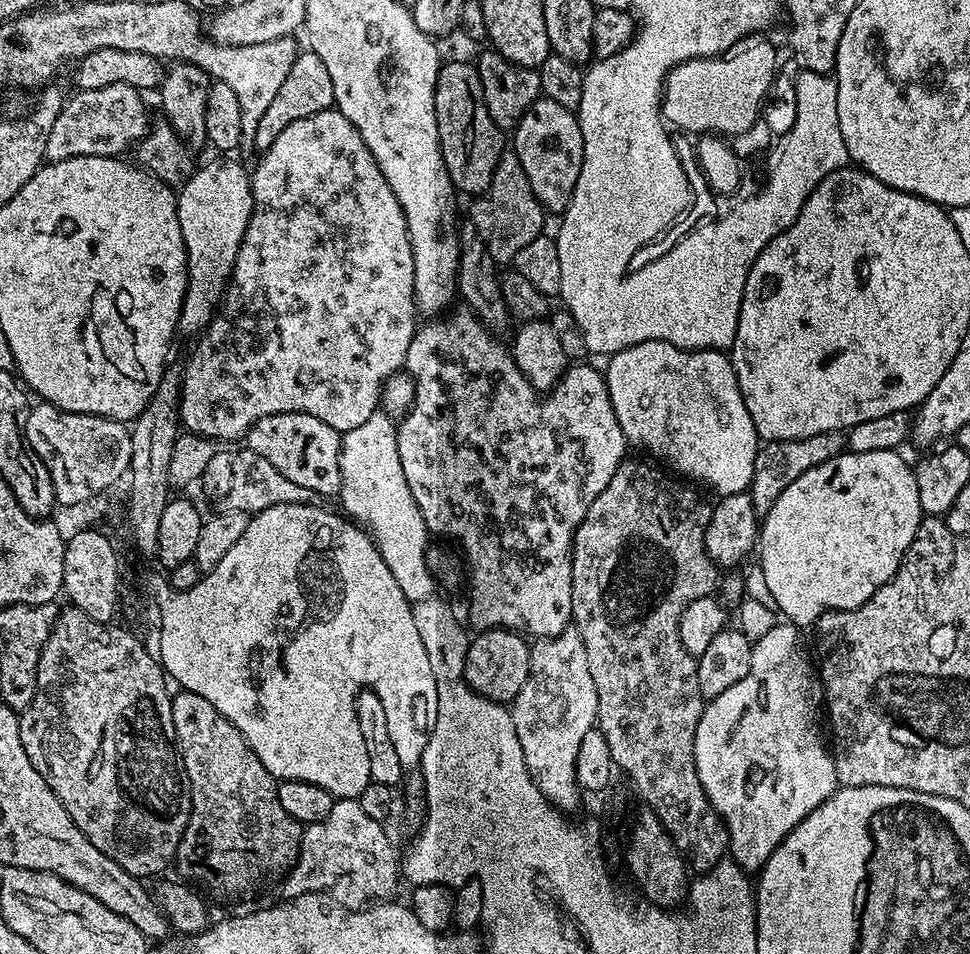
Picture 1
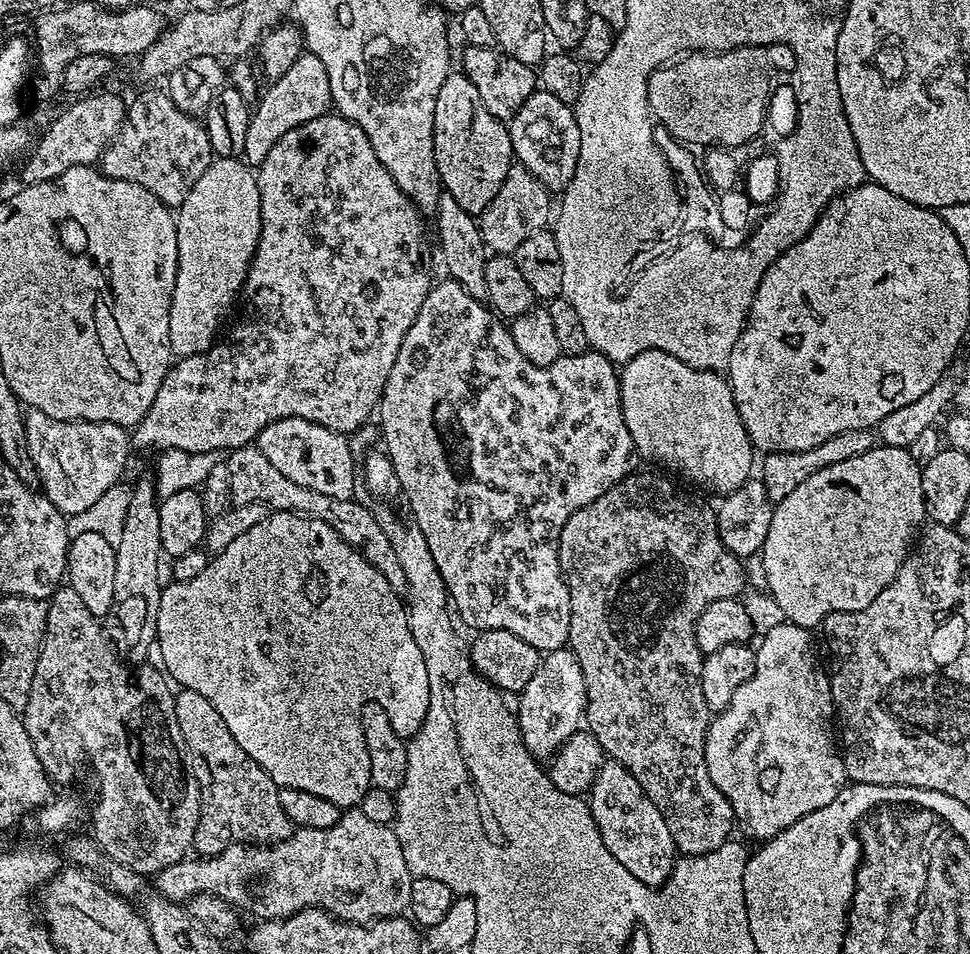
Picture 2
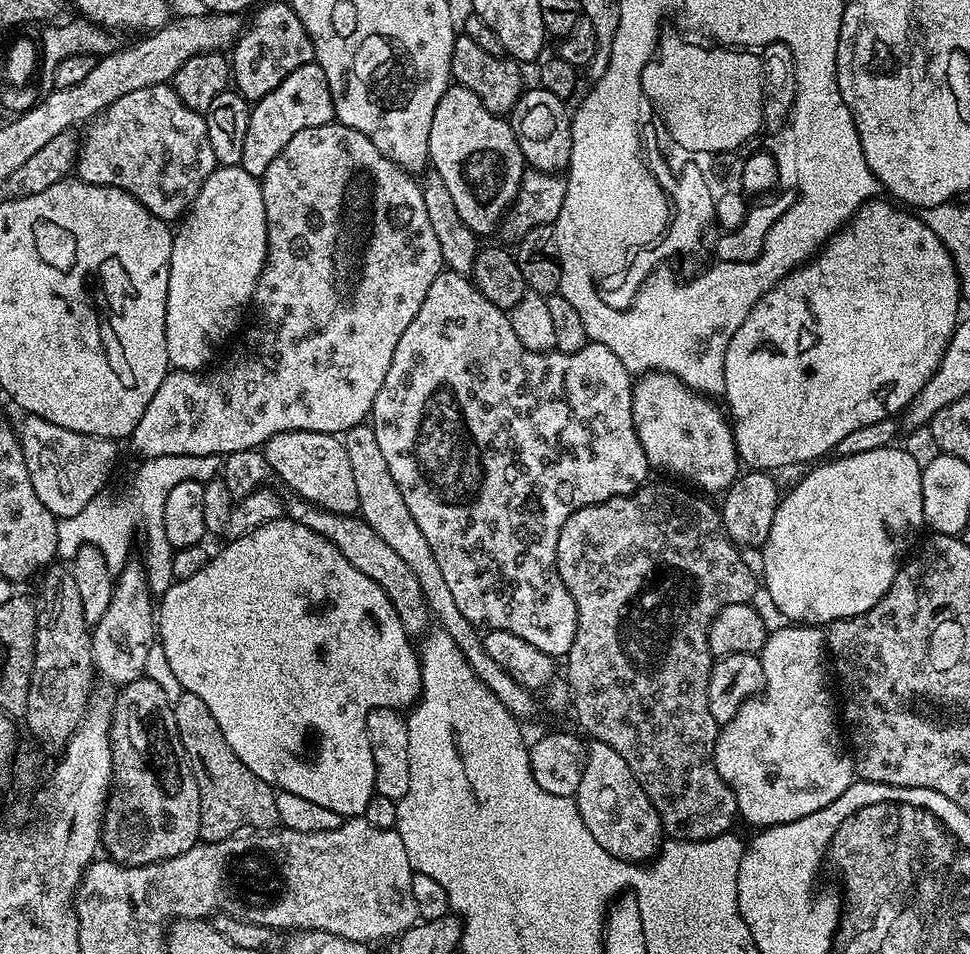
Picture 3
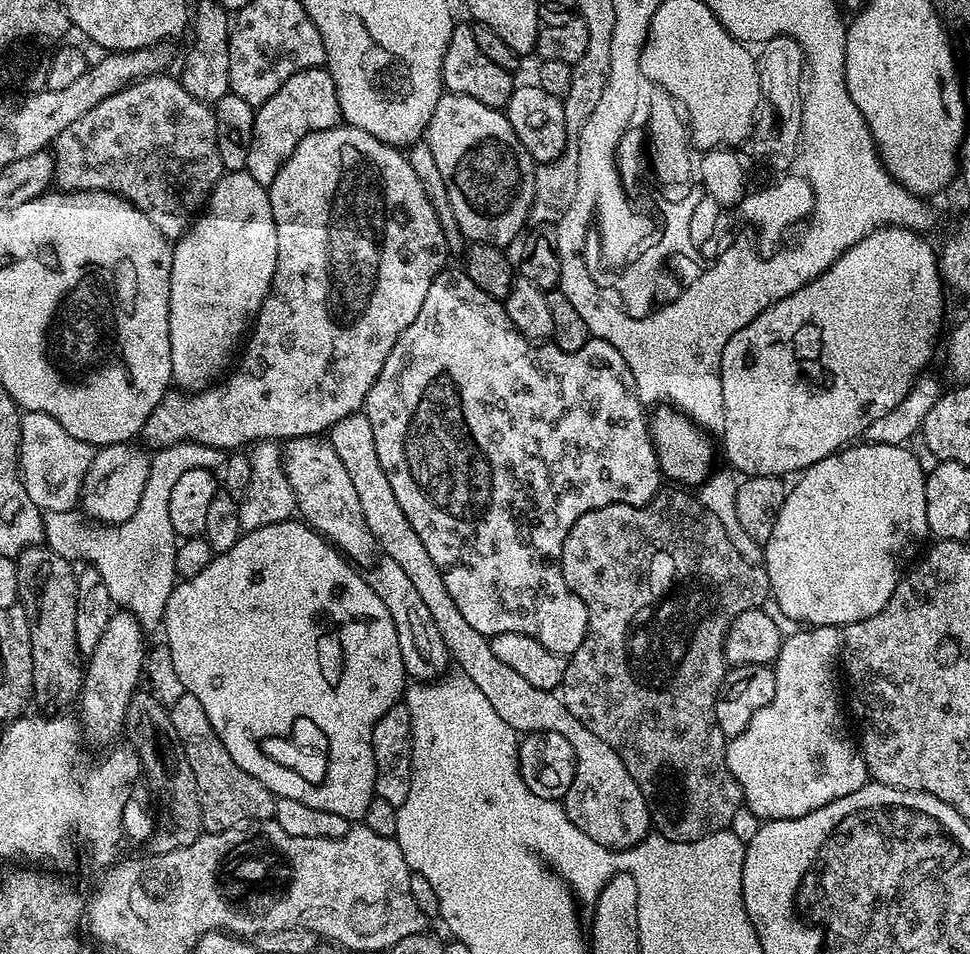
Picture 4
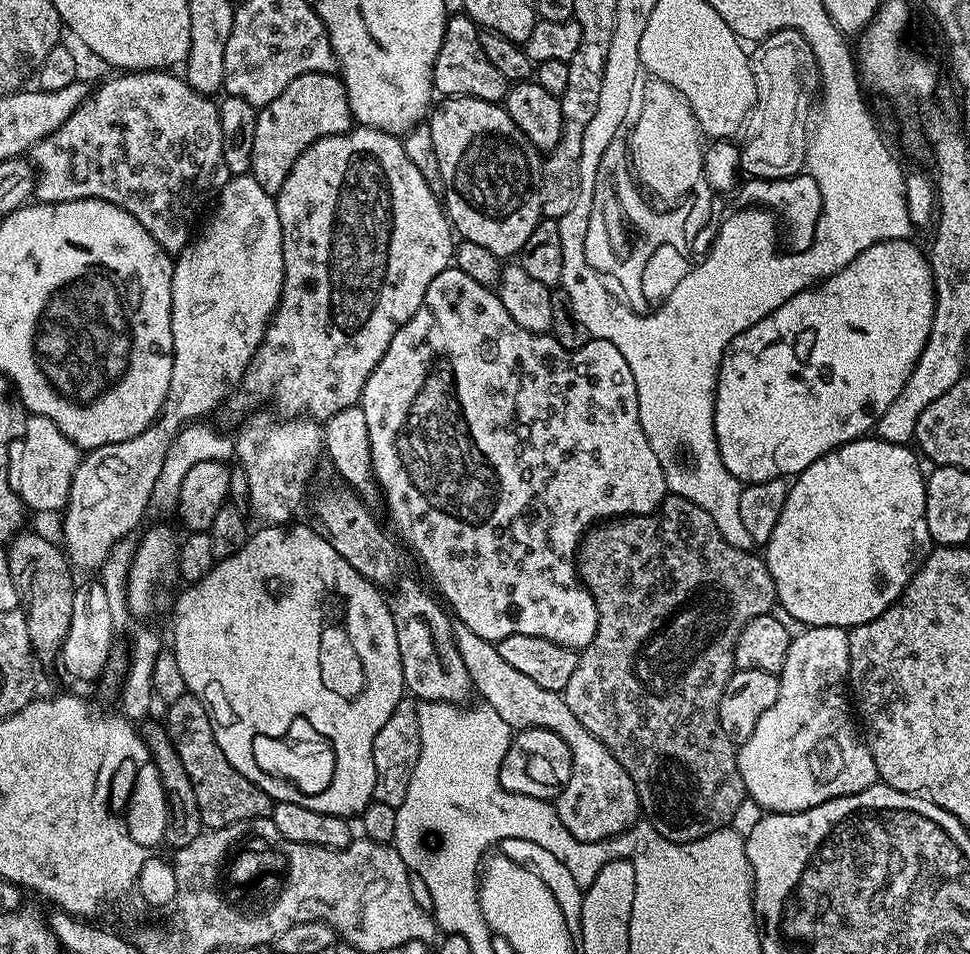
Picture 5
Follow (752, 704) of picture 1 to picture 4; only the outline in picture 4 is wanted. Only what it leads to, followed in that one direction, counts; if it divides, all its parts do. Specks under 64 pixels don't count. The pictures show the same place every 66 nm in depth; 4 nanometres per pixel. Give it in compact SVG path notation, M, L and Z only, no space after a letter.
M822 624L819 626L805 627L793 636L784 637L784 641L780 647L780 653L776 655L774 665L774 698L770 702L770 706L762 706L762 710L758 710L758 714L754 714L754 718L750 718L750 722L742 730L742 734L731 737L731 739L727 741L724 749L724 761L730 770L730 774L738 782L743 803L746 805L746 808L749 808L749 810L757 816L757 821L767 822L769 820L802 818L806 814L810 814L814 810L818 810L838 798L846 798L846 794L854 794L854 790L858 790L869 783L868 767L863 756L860 755L857 741L853 739L853 737L852 740L848 737L848 728L844 725L844 712L840 709L840 700L842 704L842 680L838 675L840 633L841 629L839 627L831 624Z

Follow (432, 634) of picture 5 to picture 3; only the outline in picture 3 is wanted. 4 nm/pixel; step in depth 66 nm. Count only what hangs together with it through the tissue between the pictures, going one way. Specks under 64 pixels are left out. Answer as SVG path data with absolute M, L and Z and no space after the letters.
M292 498L292 501L290 499L287 501L286 516L288 520L296 520L299 524L305 524L310 530L332 541L336 549L344 555L346 562L350 562L350 566L362 570L366 578L378 582L386 598L390 598L410 638L423 637L429 631L430 613L427 604L424 603L422 590L418 586L418 578L414 578L414 572L410 570L410 566L406 566L406 562L402 562L402 557L392 547L386 546L386 542L382 542L382 538L359 515L326 512L308 500Z

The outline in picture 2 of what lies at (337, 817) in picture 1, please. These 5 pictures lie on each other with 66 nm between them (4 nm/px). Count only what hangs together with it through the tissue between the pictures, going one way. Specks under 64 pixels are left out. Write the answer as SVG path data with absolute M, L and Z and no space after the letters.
M359 810L341 811L338 822L326 830L296 828L292 836L281 844L249 846L237 842L216 856L192 859L179 860L174 866L166 866L166 870L156 873L156 889L167 900L187 902L200 892L208 892L224 897L233 906L248 903L257 921L283 920L303 908L323 908L337 920L354 924L398 916L408 912L410 886L414 879L412 871L406 866L406 858L402 858L402 846L396 837L395 827L374 822Z

